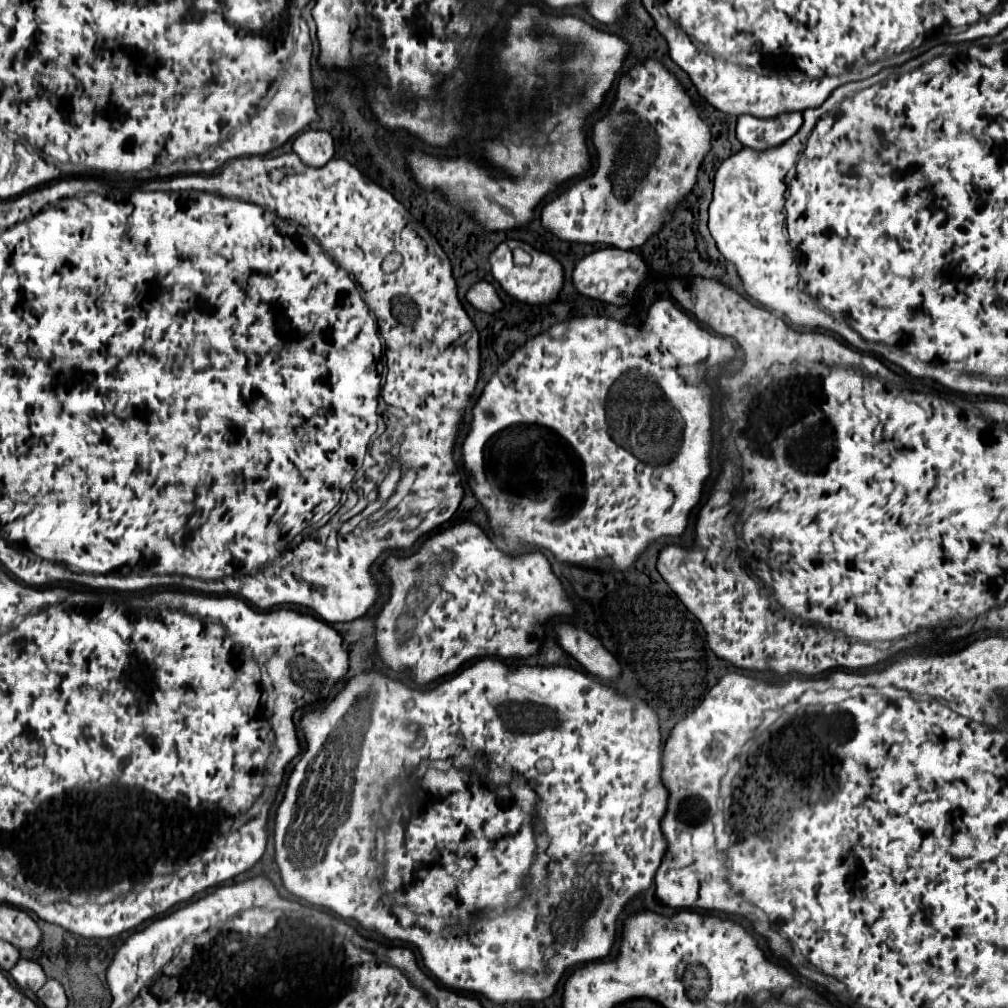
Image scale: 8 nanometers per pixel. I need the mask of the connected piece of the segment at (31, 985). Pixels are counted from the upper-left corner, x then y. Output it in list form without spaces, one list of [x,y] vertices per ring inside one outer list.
[[[19,959],[19,963],[13,965],[13,969],[9,973],[21,989],[39,991],[43,987],[43,983],[47,981],[41,965],[31,961],[31,959]]]

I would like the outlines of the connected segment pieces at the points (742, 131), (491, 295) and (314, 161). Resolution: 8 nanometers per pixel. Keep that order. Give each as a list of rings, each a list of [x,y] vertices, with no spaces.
[[[801,113],[781,115],[775,119],[757,119],[751,115],[741,115],[737,119],[737,139],[743,143],[743,147],[765,151],[771,147],[779,147],[783,141],[793,137],[801,123]]]
[[[479,281],[475,285],[471,285],[471,289],[467,291],[467,301],[479,309],[479,311],[485,311],[485,313],[493,313],[493,311],[499,311],[501,309],[501,299],[497,297],[495,289],[491,283],[487,281]]]
[[[303,131],[293,141],[293,151],[303,163],[321,167],[333,157],[333,137],[327,131]]]

